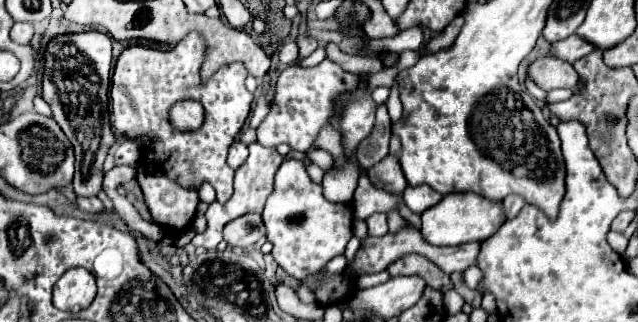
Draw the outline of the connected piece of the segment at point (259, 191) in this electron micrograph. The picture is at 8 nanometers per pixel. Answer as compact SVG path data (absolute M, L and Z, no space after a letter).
M257 140L251 142L249 146L249 156L245 160L245 164L241 164L237 170L235 170L235 192L233 196L229 198L227 204L219 204L219 202L213 202L209 206L209 210L205 212L207 216L207 230L203 232L203 236L197 236L191 240L193 246L201 246L201 248L215 248L223 236L221 236L221 228L229 222L229 220L235 220L237 216L243 216L243 214L249 214L249 212L261 212L263 206L265 206L265 200L269 196L269 192L273 190L273 176L283 160L283 156L275 150L275 148L267 148L263 144L259 144Z

